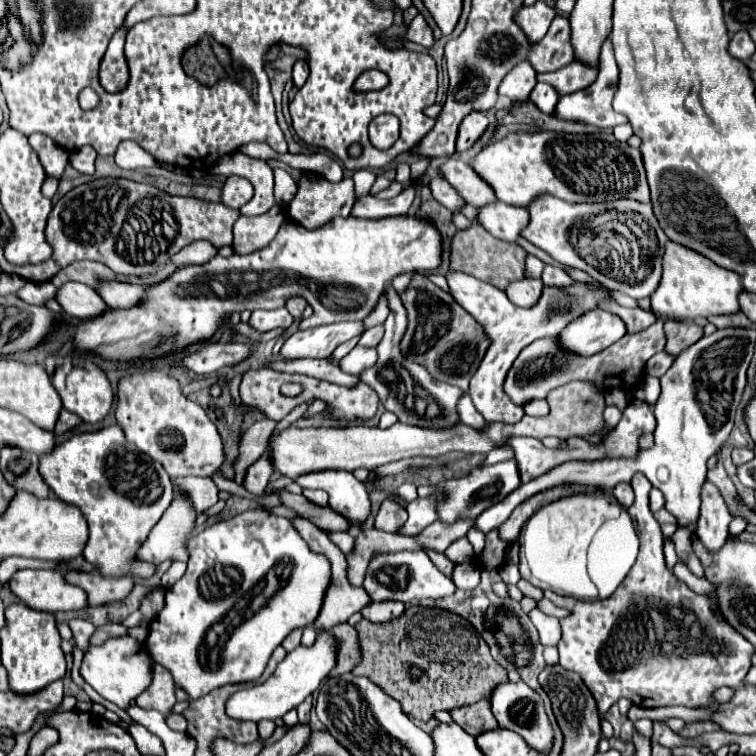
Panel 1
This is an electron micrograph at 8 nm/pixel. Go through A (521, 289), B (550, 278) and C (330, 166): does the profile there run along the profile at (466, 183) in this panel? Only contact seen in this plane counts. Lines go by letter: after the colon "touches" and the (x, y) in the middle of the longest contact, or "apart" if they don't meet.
A: apart
B: apart
C: apart

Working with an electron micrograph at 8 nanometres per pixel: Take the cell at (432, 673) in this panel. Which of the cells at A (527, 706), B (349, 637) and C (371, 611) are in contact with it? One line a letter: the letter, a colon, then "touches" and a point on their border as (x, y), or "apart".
A: touches (495, 687)
B: touches (360, 648)
C: touches (386, 621)

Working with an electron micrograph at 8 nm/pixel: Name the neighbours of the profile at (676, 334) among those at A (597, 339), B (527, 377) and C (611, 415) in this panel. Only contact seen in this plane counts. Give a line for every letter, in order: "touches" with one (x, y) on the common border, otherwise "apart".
A: apart
B: touches (664, 333)
C: apart

